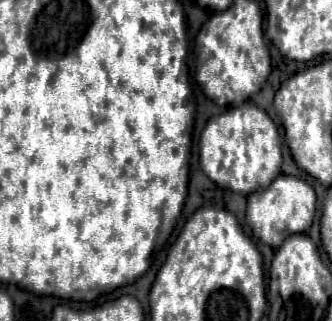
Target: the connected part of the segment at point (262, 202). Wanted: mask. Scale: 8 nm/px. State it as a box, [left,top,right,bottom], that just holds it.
[246,174,316,250]

